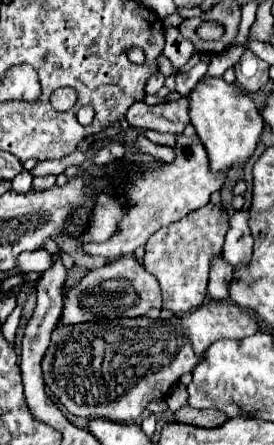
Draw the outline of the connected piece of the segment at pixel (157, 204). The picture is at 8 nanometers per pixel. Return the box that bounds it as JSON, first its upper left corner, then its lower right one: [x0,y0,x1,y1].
[82,134,224,260]

